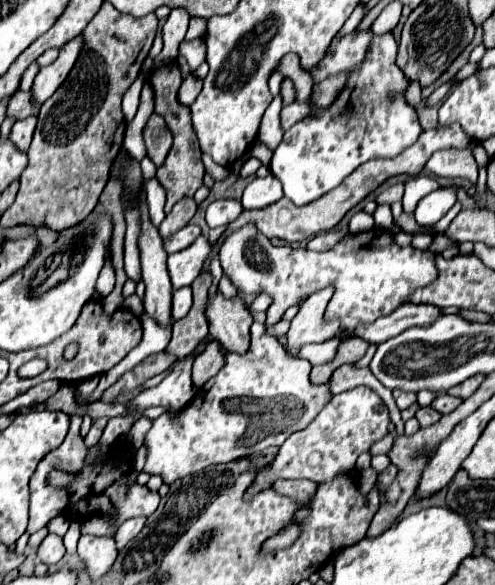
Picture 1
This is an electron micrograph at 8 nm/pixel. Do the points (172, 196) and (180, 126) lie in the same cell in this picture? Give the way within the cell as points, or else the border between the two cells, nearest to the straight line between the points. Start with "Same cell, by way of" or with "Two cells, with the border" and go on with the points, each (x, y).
Same cell, by way of (184, 161)

